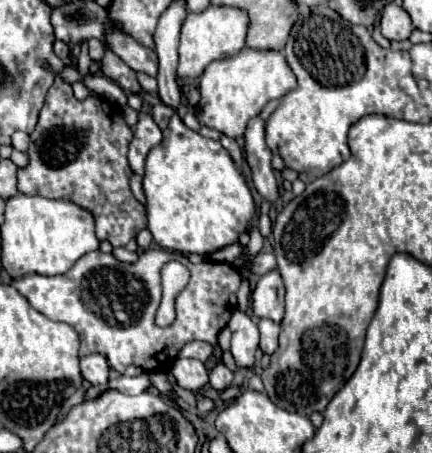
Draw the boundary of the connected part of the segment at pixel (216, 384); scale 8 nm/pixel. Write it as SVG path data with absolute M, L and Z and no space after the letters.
M220 362L210 370L210 386L218 392L222 392L224 388L228 388L232 382L232 372Z

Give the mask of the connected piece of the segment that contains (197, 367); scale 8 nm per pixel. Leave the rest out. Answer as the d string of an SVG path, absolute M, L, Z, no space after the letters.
M176 358L170 374L176 378L176 384L198 392L206 382L208 382L208 370L200 360L192 360L192 358Z

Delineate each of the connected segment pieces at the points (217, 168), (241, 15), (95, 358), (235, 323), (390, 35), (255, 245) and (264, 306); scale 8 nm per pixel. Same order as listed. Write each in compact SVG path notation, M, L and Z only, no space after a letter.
M174 114L168 128L164 130L164 140L148 152L142 188L146 196L146 228L152 232L154 242L160 248L176 250L182 254L212 254L238 240L238 234L246 230L250 218L254 216L254 200L244 182L244 176L230 160L228 152L220 142L200 136L184 126L184 122Z
M208 6L200 14L188 12L188 18L180 34L180 62L178 62L176 76L178 78L200 78L204 68L210 62L236 56L244 48L246 30L248 30L248 16L244 10L238 10L238 8Z
M102 354L84 356L80 360L80 370L82 370L82 378L90 384L106 384L108 382L110 368L108 368L108 362Z
M234 312L228 328L232 330L230 352L238 368L252 368L258 350L258 326L244 312Z
M390 2L382 10L380 30L382 30L382 36L388 40L406 40L412 34L414 26L412 26L408 12L404 8L396 6L394 2Z
M252 226L252 228L250 228L250 242L248 242L248 248L246 248L250 258L254 258L254 256L260 252L262 242L264 242L264 238L262 238L262 234L260 234L258 226Z
M266 272L260 276L254 292L252 292L252 310L258 318L270 318L274 322L280 322L284 316L284 284L278 274Z

